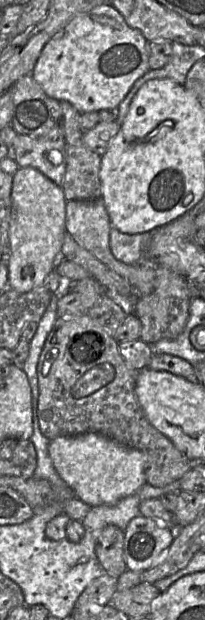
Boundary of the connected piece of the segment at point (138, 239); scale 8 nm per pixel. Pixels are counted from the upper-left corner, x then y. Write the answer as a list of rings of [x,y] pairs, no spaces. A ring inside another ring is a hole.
[[[112,223],[110,230],[110,250],[119,261],[133,265],[145,260],[145,248],[152,232],[125,234],[120,232]]]

